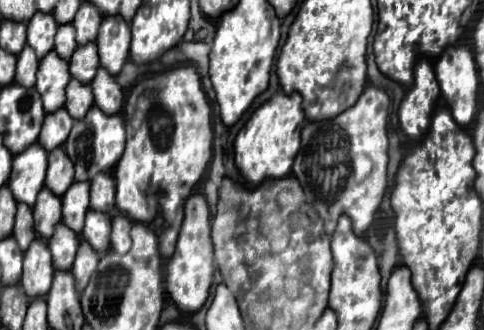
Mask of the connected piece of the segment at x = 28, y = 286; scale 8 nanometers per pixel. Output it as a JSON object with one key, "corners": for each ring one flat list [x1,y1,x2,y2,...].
{"corners":[[39,238,31,242,29,250,25,252,25,262,23,262,23,276,21,284,23,290,27,292,29,300,35,300,35,296,47,296,51,290,55,268,51,264,51,252,45,242]]}

